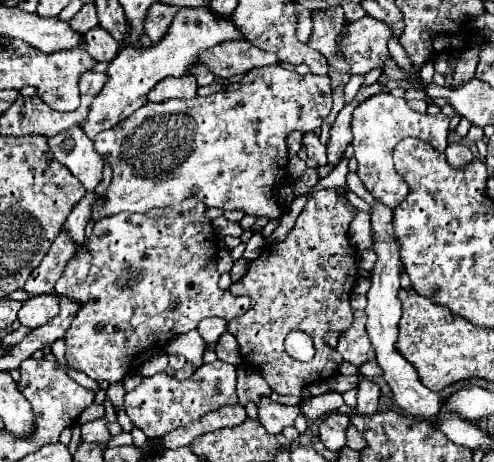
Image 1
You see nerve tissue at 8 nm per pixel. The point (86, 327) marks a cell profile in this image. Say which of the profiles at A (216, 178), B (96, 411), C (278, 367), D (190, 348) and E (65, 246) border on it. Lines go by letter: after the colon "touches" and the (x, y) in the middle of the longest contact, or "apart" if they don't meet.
A: touches (154, 208)
B: apart
C: touches (243, 296)
D: touches (178, 335)
E: touches (62, 272)

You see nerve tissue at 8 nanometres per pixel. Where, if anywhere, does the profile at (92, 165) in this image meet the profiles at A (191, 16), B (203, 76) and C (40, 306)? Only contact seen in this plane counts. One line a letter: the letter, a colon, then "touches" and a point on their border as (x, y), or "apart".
A: touches (85, 133)
B: apart
C: apart

